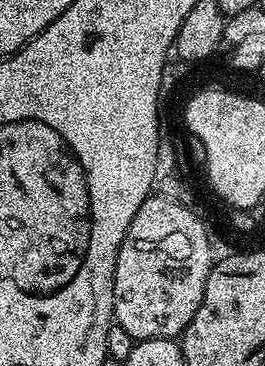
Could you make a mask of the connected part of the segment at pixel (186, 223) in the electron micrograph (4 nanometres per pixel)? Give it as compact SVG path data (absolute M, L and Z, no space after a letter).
M151 194L136 210L114 271L114 320L136 342L174 340L192 322L212 267L210 236L193 207Z

